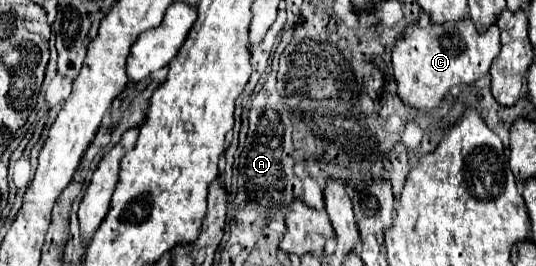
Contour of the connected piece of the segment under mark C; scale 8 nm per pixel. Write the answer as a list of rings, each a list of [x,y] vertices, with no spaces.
[[[471,19],[445,23],[445,25],[429,25],[425,29],[421,29],[419,25],[409,25],[403,37],[397,39],[393,49],[393,71],[397,81],[397,93],[405,105],[429,113],[441,105],[441,101],[451,91],[451,87],[475,85],[479,79],[483,79],[489,73],[489,67],[499,51],[501,51],[501,41],[499,41],[497,25],[493,25],[489,33],[477,33]]]

